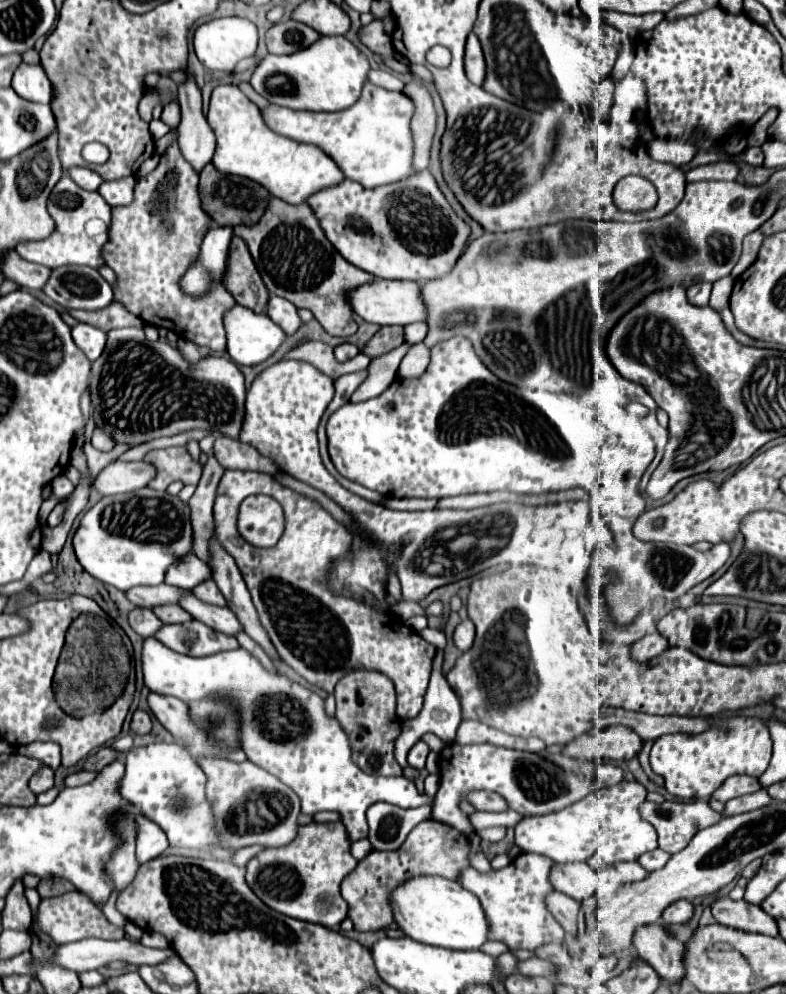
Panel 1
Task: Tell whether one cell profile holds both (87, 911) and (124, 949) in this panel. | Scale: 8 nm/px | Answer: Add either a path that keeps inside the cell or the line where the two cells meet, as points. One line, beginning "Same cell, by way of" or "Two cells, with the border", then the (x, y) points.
Two cells, with the border (59, 944), (73, 943), (87, 938), (120, 940), (123, 939), (125, 936)

